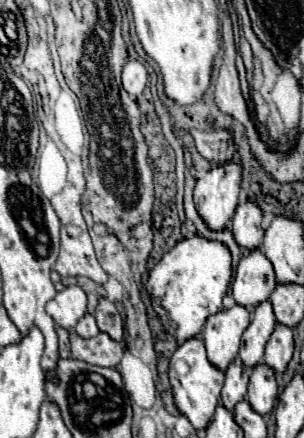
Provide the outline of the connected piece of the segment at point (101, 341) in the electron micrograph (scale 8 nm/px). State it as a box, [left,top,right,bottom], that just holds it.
[70,332,124,368]

